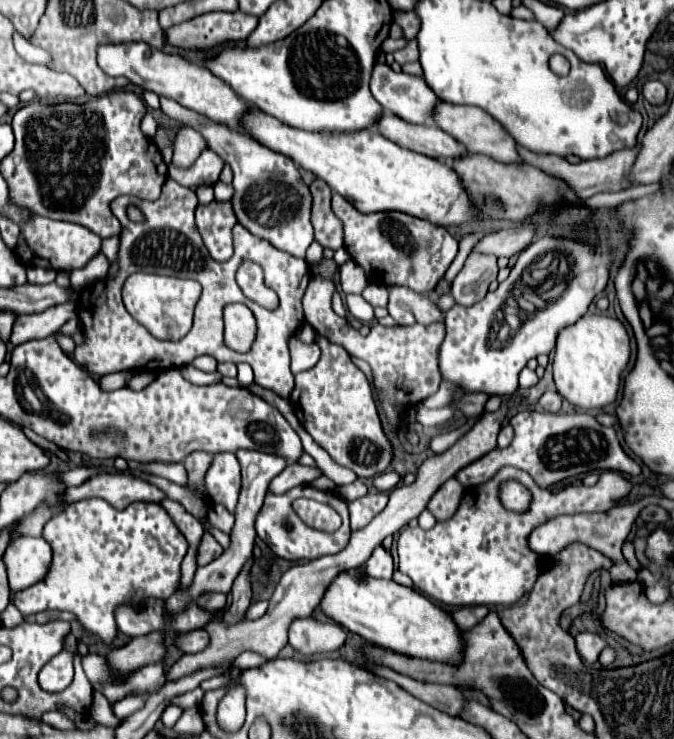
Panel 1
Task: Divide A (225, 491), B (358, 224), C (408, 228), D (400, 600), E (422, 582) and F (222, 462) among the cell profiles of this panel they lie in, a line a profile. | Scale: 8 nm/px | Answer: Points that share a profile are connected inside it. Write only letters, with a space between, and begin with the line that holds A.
A F
B C
D
E

